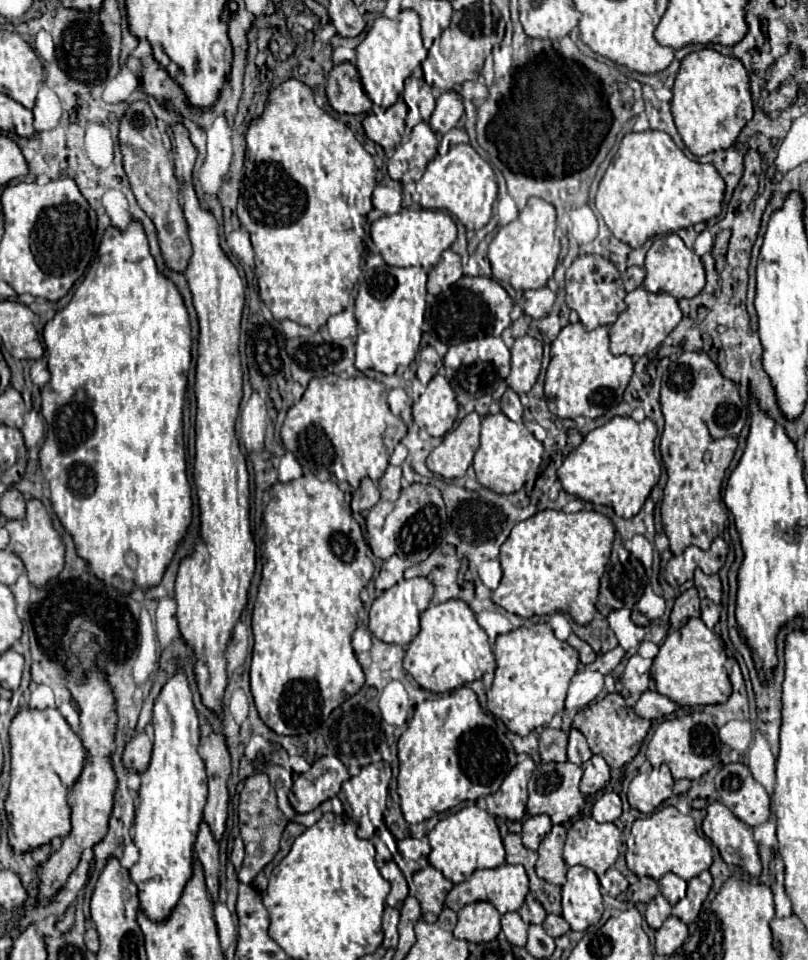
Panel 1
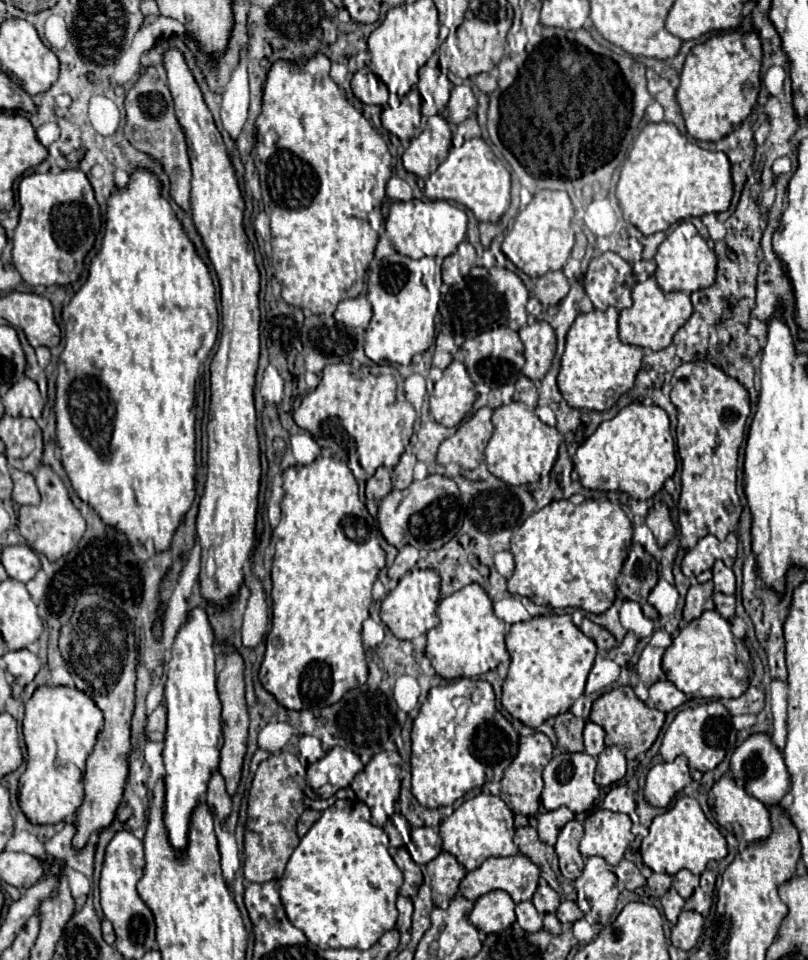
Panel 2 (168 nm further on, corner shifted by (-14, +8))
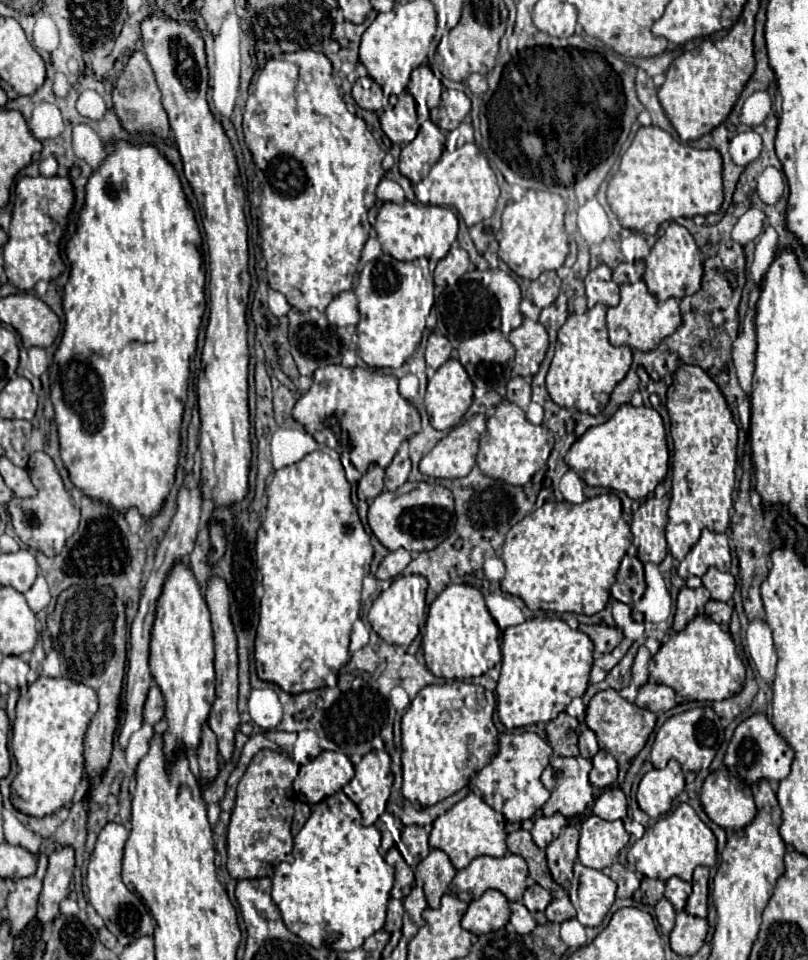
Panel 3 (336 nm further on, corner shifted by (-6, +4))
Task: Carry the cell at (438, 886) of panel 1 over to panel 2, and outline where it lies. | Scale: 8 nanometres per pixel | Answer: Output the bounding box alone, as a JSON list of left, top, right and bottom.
[428,852,466,908]

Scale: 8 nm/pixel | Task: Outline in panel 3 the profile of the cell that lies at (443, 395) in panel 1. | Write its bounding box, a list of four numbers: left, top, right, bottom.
[424,360,472,430]

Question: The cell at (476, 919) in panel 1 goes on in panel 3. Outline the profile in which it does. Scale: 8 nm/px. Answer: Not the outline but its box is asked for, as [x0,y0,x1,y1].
[462,890,510,934]

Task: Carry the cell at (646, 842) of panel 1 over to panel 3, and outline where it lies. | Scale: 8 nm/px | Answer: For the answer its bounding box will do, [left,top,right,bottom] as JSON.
[628,804,718,882]

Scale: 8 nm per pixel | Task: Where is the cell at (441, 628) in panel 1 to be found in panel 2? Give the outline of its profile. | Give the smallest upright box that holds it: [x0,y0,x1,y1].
[426,584,508,678]

